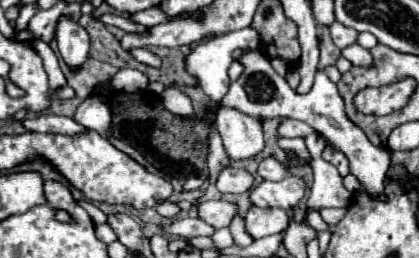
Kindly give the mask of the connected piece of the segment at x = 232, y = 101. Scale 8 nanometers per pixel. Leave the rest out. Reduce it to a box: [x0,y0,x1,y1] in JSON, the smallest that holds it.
[222,51,390,197]

